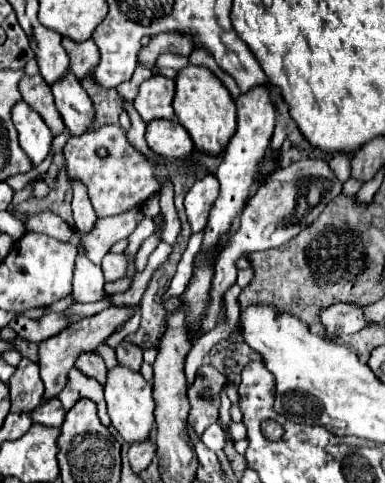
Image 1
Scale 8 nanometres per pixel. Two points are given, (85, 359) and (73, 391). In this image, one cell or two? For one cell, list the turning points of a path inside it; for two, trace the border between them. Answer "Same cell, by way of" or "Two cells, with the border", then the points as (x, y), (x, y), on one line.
Two cells, with the border (73, 368), (78, 369), (78, 371), (81, 371), (88, 377), (93, 377), (96, 381), (98, 381), (98, 383), (100, 383), (100, 385), (104, 386)

